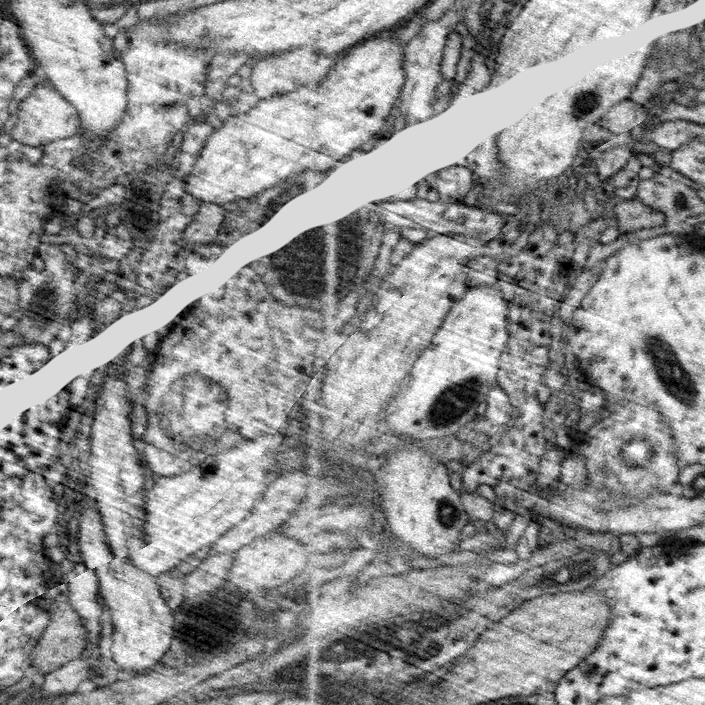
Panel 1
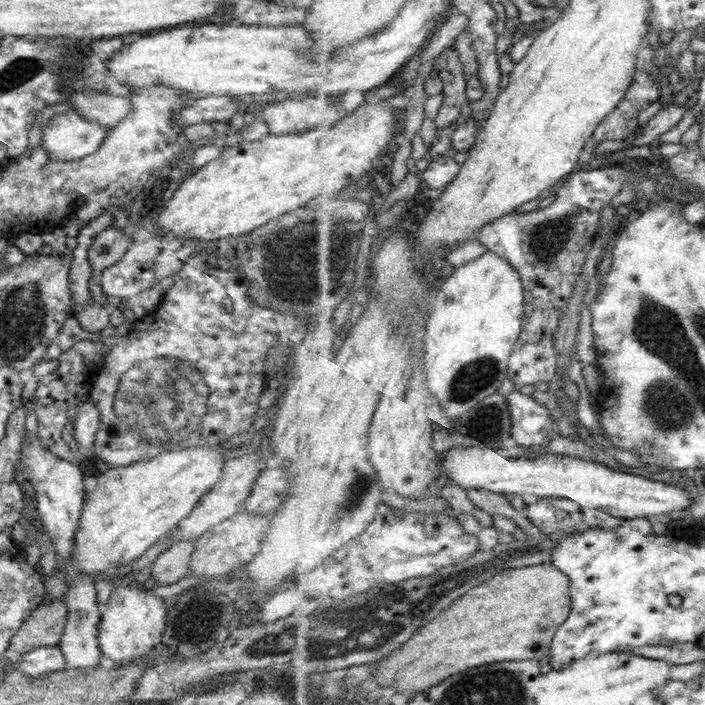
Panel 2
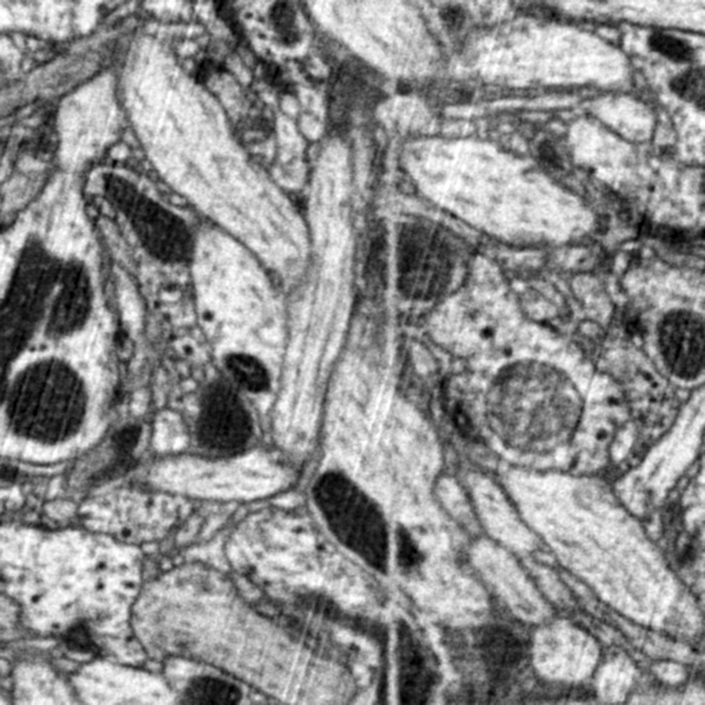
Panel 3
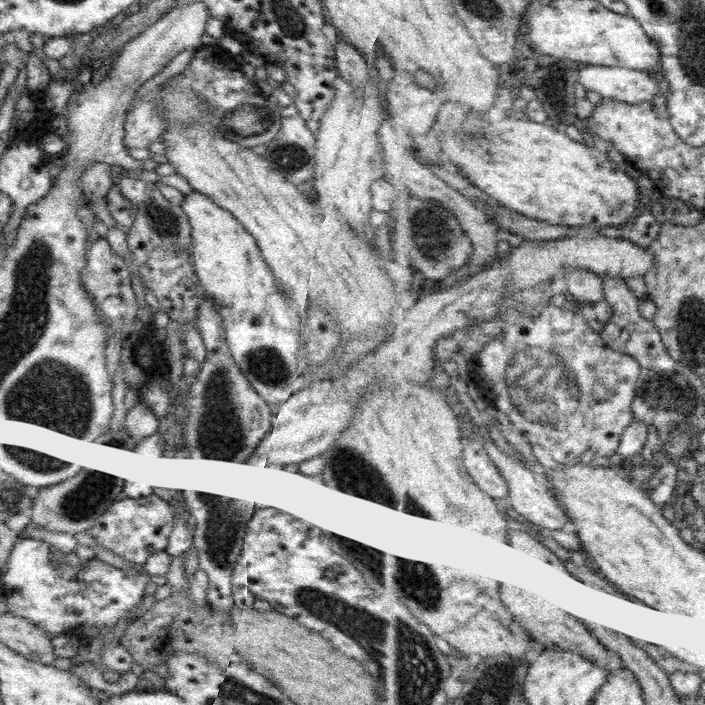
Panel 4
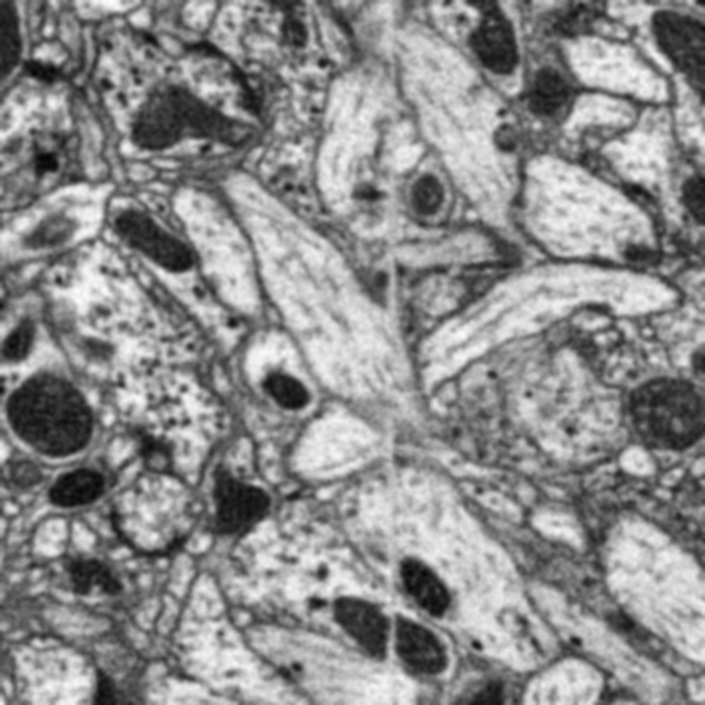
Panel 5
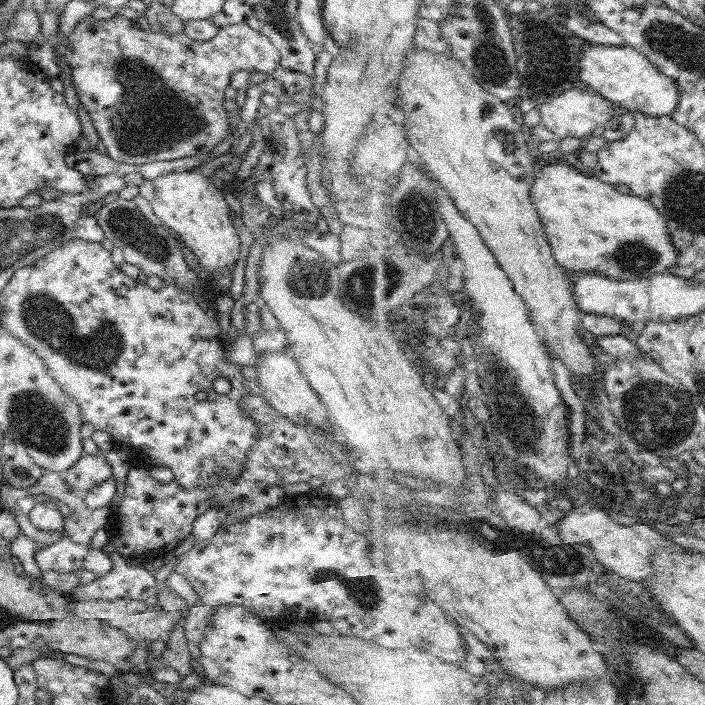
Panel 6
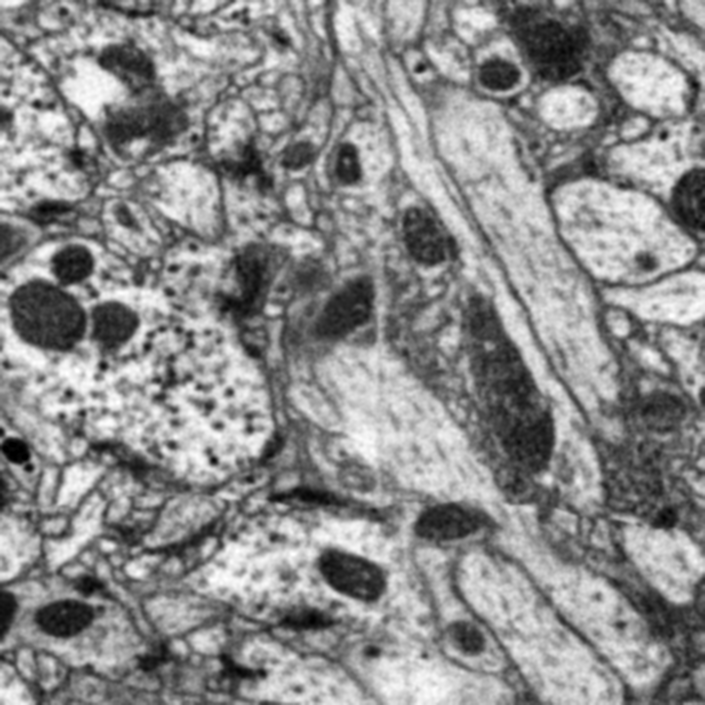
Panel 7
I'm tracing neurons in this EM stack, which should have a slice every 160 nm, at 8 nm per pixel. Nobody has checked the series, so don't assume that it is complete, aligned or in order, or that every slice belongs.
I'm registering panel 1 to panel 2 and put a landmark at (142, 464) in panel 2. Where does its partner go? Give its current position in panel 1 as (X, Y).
(171, 478)

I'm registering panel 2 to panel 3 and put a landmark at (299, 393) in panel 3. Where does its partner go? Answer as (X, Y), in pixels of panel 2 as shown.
(416, 400)

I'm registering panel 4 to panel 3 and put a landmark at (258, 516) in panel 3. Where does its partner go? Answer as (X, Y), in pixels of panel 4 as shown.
(257, 518)

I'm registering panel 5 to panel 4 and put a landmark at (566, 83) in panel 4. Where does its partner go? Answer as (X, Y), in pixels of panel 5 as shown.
(559, 110)

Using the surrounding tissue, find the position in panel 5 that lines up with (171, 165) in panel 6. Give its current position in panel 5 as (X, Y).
(184, 164)

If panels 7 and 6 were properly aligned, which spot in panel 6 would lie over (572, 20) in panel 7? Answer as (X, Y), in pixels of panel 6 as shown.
(573, 21)

